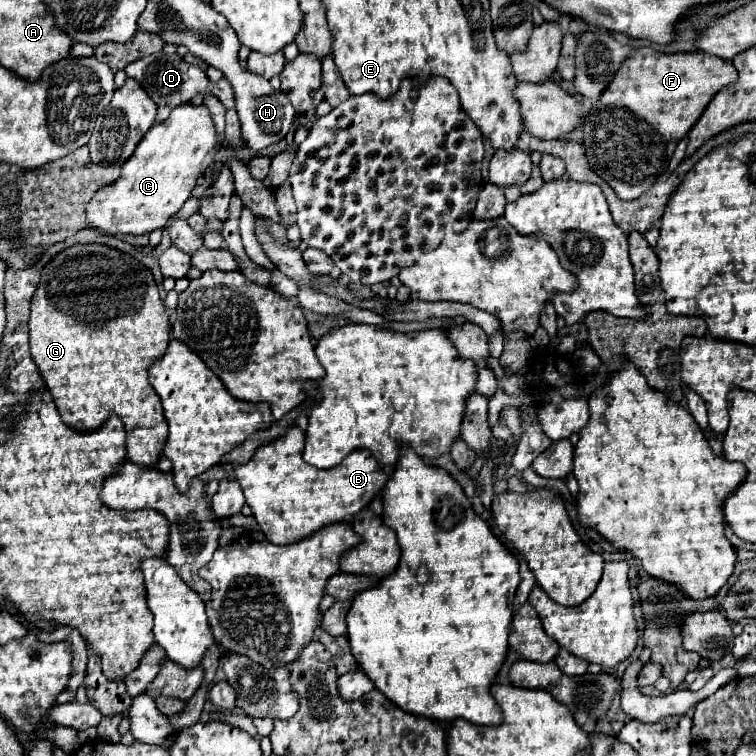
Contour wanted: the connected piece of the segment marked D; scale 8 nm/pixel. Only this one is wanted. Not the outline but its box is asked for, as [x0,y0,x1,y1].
[126,51,236,123]

